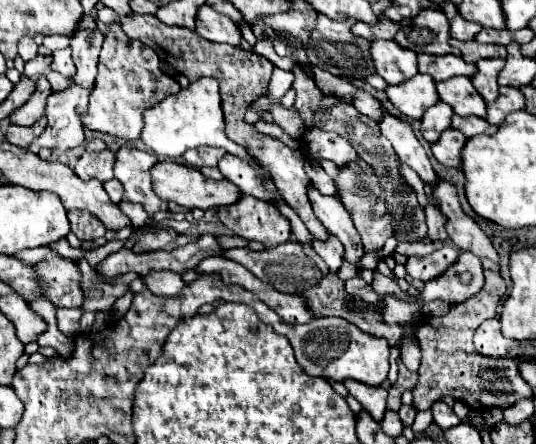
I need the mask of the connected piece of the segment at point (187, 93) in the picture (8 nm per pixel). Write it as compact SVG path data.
M200 78L186 88L182 88L178 94L172 94L164 100L160 100L156 106L148 108L144 112L144 130L142 130L142 142L148 150L158 154L160 158L174 160L182 156L188 148L198 146L218 146L224 148L230 154L236 154L238 158L253 163L248 152L234 144L224 134L224 118L222 118L222 106L220 106L220 82L216 78Z

